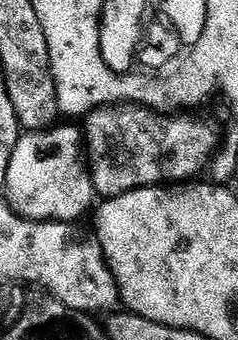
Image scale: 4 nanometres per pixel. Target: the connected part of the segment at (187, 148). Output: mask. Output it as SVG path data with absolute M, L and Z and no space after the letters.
M106 104L97 107L96 110L89 111L87 117L84 119L83 125L83 146L87 151L87 165L89 168L89 175L93 181L94 191L102 199L114 198L120 194L126 194L132 190L138 190L144 186L160 186L162 184L176 184L179 182L188 182L196 179L197 174L209 162L209 157L213 154L213 149L217 146L217 134L213 131L213 126L209 122L204 122L201 118L192 118L189 114L165 114L169 112L158 112L156 109L150 108L144 104Z

